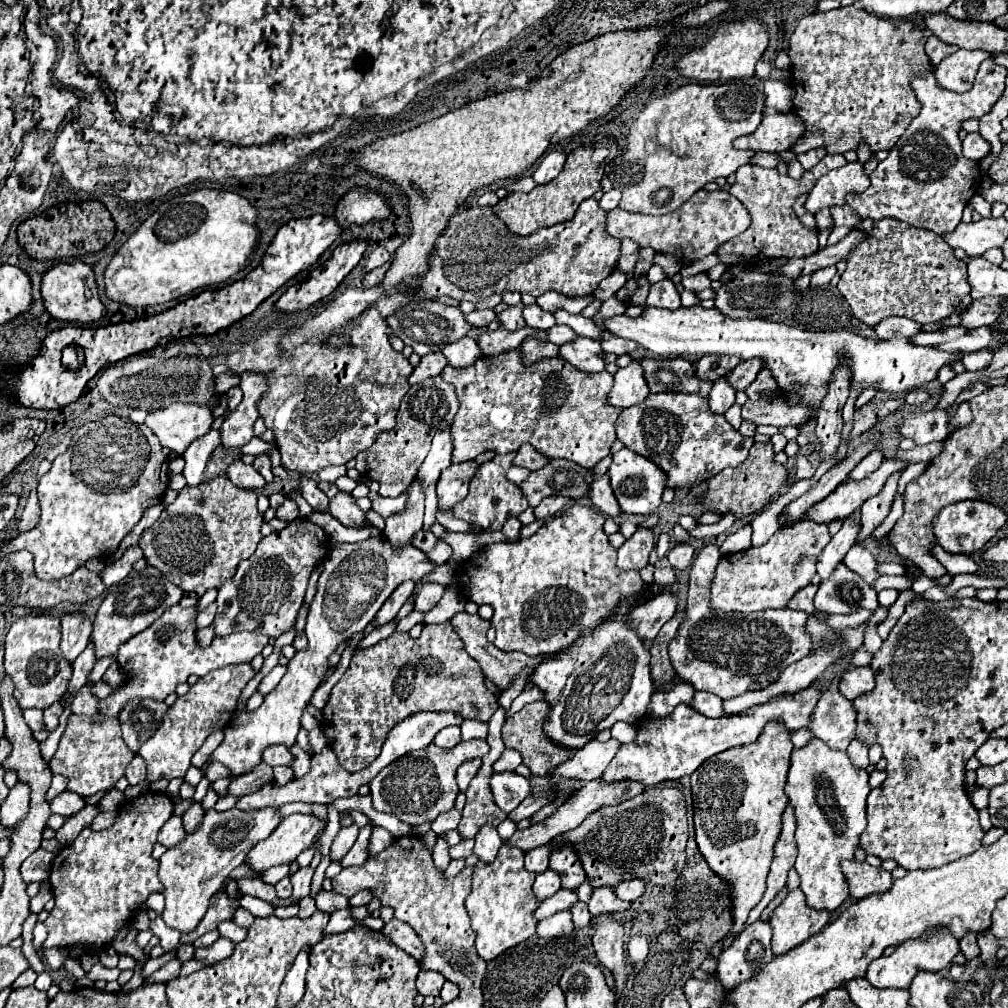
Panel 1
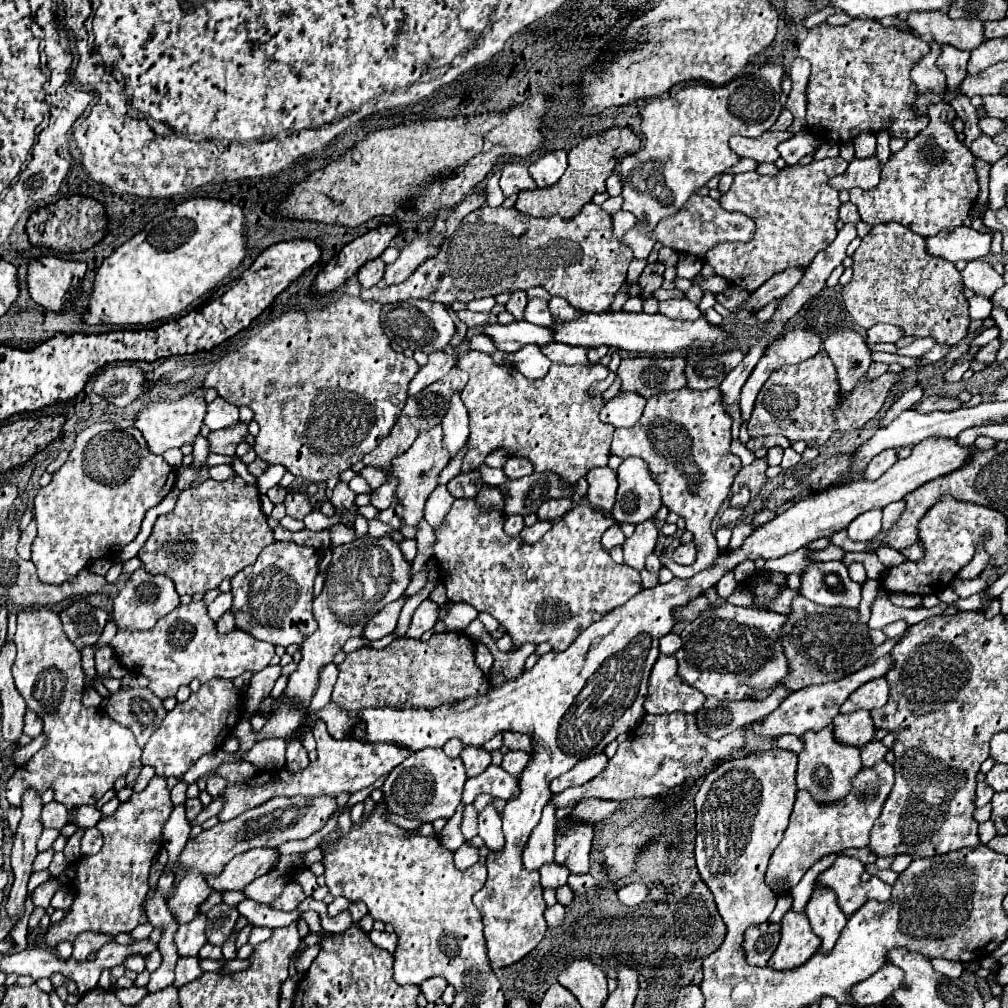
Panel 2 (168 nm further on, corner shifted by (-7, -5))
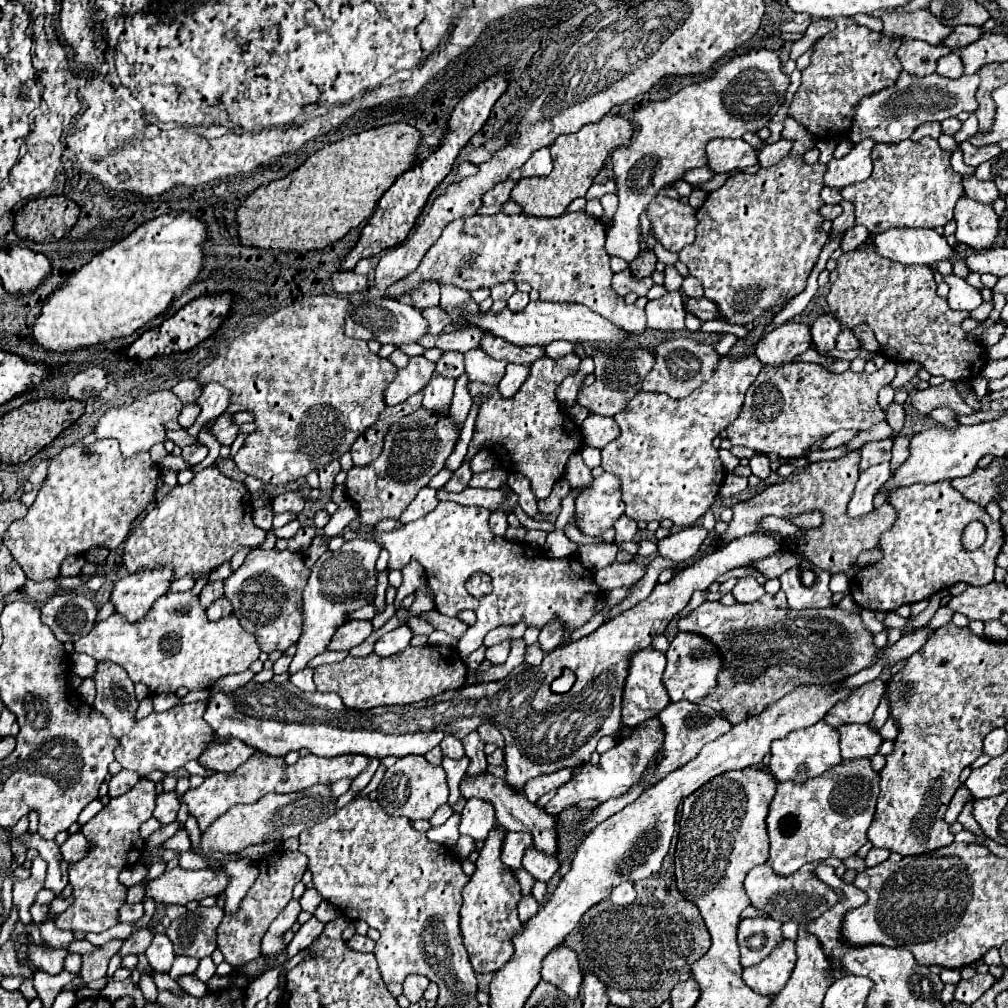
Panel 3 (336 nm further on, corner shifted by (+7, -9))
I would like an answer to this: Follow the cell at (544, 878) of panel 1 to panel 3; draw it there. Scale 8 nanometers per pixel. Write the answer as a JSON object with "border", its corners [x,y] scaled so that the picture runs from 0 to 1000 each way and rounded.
{"border":[[[526,838],[522,844],[520,844],[520,850],[518,850],[518,860],[534,874],[546,874],[548,868],[554,864],[556,856],[552,850],[544,850],[544,846],[536,846],[530,838]]]}

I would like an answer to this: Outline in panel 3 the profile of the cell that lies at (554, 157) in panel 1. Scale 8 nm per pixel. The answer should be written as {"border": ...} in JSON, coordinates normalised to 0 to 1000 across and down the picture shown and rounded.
{"border":[[[538,146],[532,152],[528,152],[528,156],[506,174],[506,178],[516,180],[518,176],[542,176],[542,174],[546,174],[546,170],[548,170],[546,148]]]}

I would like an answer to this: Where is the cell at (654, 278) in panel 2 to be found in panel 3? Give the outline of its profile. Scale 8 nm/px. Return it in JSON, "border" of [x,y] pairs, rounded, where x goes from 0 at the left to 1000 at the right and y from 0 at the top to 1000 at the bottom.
{"border":[[[647,247],[635,249],[635,253],[625,261],[625,269],[631,277],[645,275],[649,271],[649,265],[651,265],[651,253]]]}

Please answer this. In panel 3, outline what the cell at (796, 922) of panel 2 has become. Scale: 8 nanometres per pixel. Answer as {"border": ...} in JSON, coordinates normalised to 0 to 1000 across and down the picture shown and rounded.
{"border":[[[780,932],[768,945],[764,945],[752,957],[738,959],[736,971],[754,987],[770,987],[778,981],[790,955],[788,934]]]}

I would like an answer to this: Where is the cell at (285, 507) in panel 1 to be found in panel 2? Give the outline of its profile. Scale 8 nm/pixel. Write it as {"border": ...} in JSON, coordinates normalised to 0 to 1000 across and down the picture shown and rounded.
{"border":[[[298,487],[286,489],[284,495],[282,495],[282,501],[284,501],[284,511],[288,511],[292,515],[302,515],[310,507],[310,503],[306,499],[306,493]]]}

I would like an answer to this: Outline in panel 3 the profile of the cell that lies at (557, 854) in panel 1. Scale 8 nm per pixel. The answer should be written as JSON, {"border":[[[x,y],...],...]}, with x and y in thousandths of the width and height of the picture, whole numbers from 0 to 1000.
{"border":[[[484,765],[476,767],[476,771],[460,769],[458,775],[456,775],[456,787],[458,787],[460,793],[474,791],[474,793],[486,795],[492,803],[492,813],[494,813],[496,818],[500,818],[504,824],[526,826],[530,830],[532,842],[536,842],[540,846],[546,846],[546,848],[552,848],[552,813],[550,813],[550,809],[544,809],[536,801],[526,797],[516,785],[508,783],[500,773],[494,773]]]}

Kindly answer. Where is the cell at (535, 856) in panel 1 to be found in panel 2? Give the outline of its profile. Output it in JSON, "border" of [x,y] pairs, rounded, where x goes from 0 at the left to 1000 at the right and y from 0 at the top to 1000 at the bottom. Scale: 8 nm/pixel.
{"border":[[[542,799],[538,805],[538,813],[532,818],[526,834],[520,842],[520,860],[526,864],[534,864],[538,858],[550,854],[550,830],[552,830],[552,803],[550,799]]]}

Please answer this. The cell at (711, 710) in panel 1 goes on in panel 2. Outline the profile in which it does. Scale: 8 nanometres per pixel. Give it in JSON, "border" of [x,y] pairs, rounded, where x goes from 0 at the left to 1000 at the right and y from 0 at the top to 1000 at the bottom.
{"border":[[[655,648],[653,656],[649,658],[645,670],[645,688],[639,695],[641,707],[657,709],[657,707],[692,707],[696,697],[700,695],[698,688],[681,680],[671,668],[671,652]]]}

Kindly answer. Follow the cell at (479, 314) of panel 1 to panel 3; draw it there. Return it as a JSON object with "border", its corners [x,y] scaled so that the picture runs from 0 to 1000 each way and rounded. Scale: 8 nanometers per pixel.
{"border":[[[437,305],[419,307],[419,313],[425,318],[425,330],[429,330],[429,332],[435,332],[446,320],[446,314]]]}

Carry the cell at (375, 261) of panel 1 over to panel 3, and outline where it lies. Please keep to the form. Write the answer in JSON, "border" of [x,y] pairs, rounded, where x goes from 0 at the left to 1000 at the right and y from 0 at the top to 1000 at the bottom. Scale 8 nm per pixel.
{"border":[[[337,269],[337,271],[331,271],[329,277],[329,287],[331,291],[335,293],[349,293],[349,291],[357,291],[365,285],[365,277],[363,273],[355,273],[351,269]]]}

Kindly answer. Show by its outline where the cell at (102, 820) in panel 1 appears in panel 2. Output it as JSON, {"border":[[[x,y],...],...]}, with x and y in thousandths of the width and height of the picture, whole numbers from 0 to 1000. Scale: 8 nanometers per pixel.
{"border":[[[95,820],[85,822],[83,830],[81,830],[81,848],[93,848],[101,842],[101,826],[97,826]]]}

